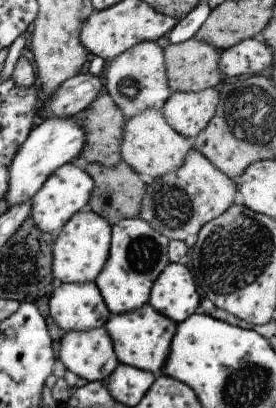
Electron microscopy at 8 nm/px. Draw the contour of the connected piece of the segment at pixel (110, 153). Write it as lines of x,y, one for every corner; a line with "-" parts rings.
105,92
98,94
88,107
74,117
83,129
85,144
78,157
100,166
115,166
119,156
119,139
123,113

